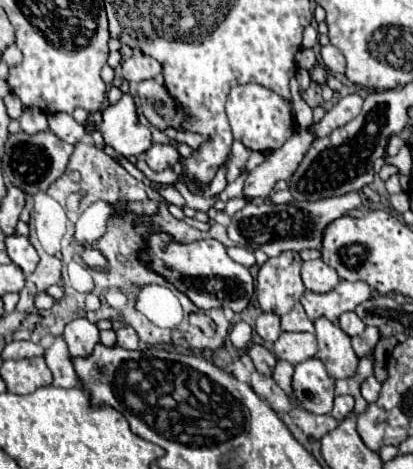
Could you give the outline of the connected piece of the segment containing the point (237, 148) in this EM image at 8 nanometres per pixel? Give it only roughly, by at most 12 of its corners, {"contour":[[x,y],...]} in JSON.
{"contour":[[233,141],[232,159],[226,167],[228,181],[240,175],[250,151],[240,141]]}

